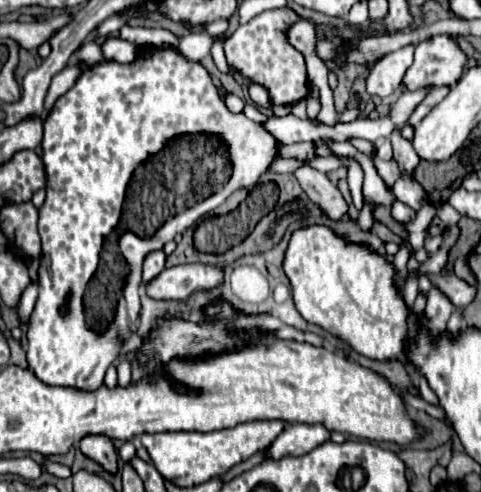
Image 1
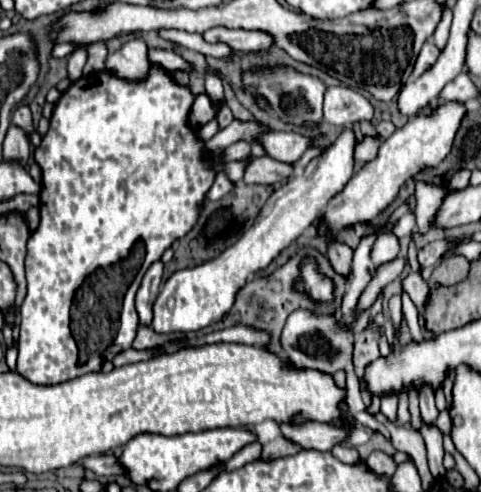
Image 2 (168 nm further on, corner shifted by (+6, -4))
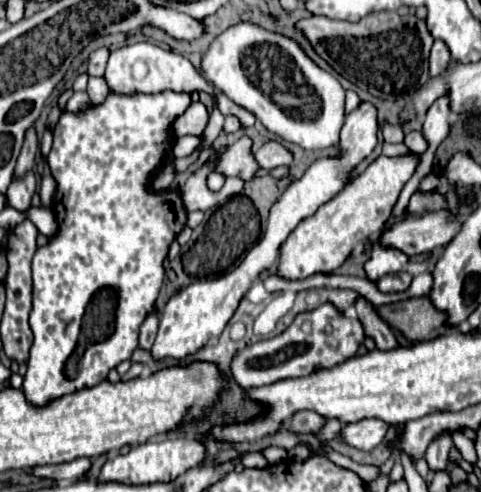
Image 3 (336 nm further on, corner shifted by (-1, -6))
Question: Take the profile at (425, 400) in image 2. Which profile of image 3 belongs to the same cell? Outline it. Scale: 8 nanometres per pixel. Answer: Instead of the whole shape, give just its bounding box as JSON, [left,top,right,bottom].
[424,432,452,472]

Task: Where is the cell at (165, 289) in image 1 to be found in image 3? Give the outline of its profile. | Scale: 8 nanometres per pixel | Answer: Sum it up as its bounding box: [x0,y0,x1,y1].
[152,102,378,358]

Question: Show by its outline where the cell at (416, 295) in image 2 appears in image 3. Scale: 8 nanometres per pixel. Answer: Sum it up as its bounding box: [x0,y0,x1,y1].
[378,272,412,292]

